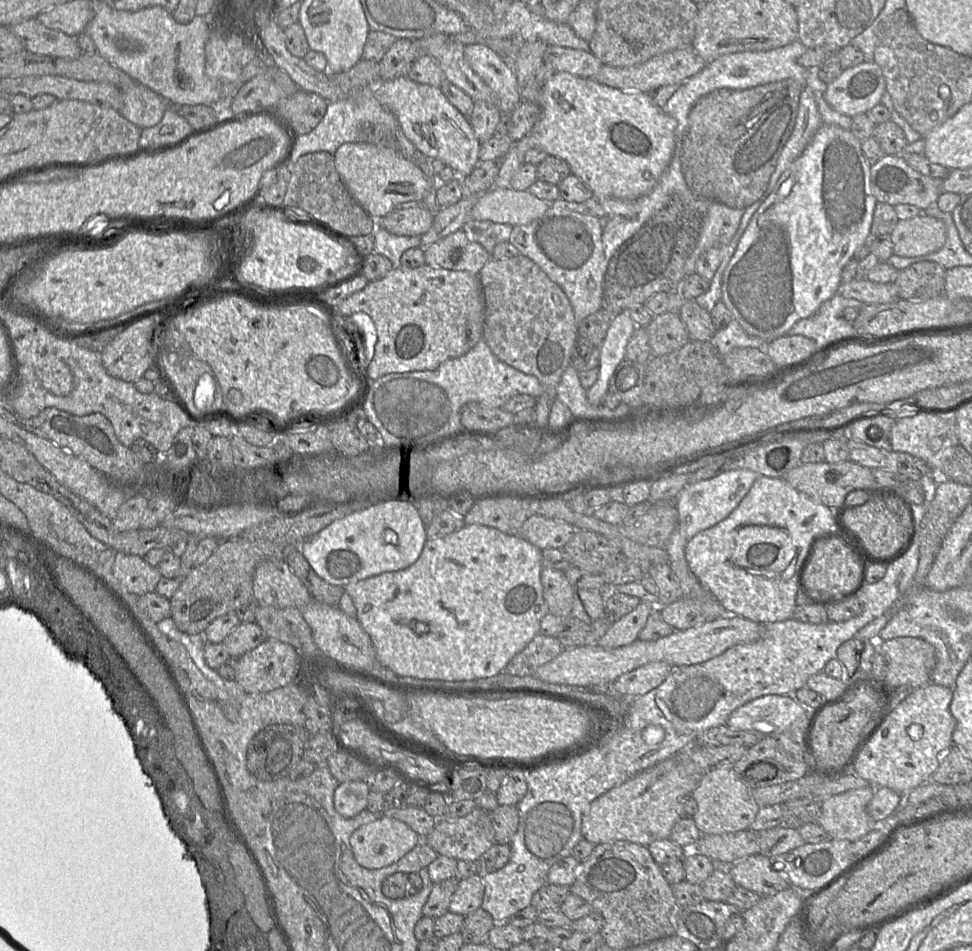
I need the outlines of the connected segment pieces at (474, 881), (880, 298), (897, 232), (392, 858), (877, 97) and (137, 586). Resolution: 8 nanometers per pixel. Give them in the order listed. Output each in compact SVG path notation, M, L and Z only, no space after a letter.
M473 875L464 880L458 880L449 910L462 916L470 914L481 907L484 890L482 875Z
M867 279L841 283L838 294L844 298L857 299L864 304L891 303L898 299L892 283L876 283Z
M924 213L899 220L890 235L893 254L908 258L937 252L947 238L943 221Z
M382 814L374 822L356 829L350 837L350 845L359 865L381 869L399 861L421 839L406 823Z
M871 61L843 69L835 80L825 85L824 98L835 111L854 117L881 103L885 91L882 70Z
M117 553L113 574L128 592L143 595L156 590L162 575L157 567L150 566L143 557Z

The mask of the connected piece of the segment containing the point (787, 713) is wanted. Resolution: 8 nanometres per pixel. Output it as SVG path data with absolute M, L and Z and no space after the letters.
M766 695L754 699L734 710L726 725L733 730L754 733L759 738L776 736L785 730L806 708L787 695Z

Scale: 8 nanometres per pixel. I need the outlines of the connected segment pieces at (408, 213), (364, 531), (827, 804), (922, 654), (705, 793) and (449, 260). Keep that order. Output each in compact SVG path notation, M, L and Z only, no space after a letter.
M425 206L393 209L379 219L379 225L398 236L423 235L432 226L434 213Z
M392 499L361 509L334 520L300 544L300 550L312 569L332 585L346 586L384 572L398 571L419 558L427 541L416 503Z
M875 786L852 789L822 800L822 811L817 823L827 832L829 839L856 841L870 832L876 825L867 812Z
M897 637L887 641L878 641L878 651L887 663L885 687L889 692L902 685L910 685L914 689L930 683L931 674L936 665L935 648L921 638Z
M721 764L711 768L692 792L697 802L693 816L702 835L720 835L746 830L756 818L760 806L752 796L752 790L735 773L733 764Z
M462 229L431 244L424 254L426 263L431 266L477 275L491 258L486 249L469 240Z

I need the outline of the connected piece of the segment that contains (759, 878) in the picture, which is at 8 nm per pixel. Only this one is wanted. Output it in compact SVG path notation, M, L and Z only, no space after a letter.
M762 854L750 855L730 865L728 873L737 886L761 897L774 895L790 887L787 878L775 871L770 858Z

